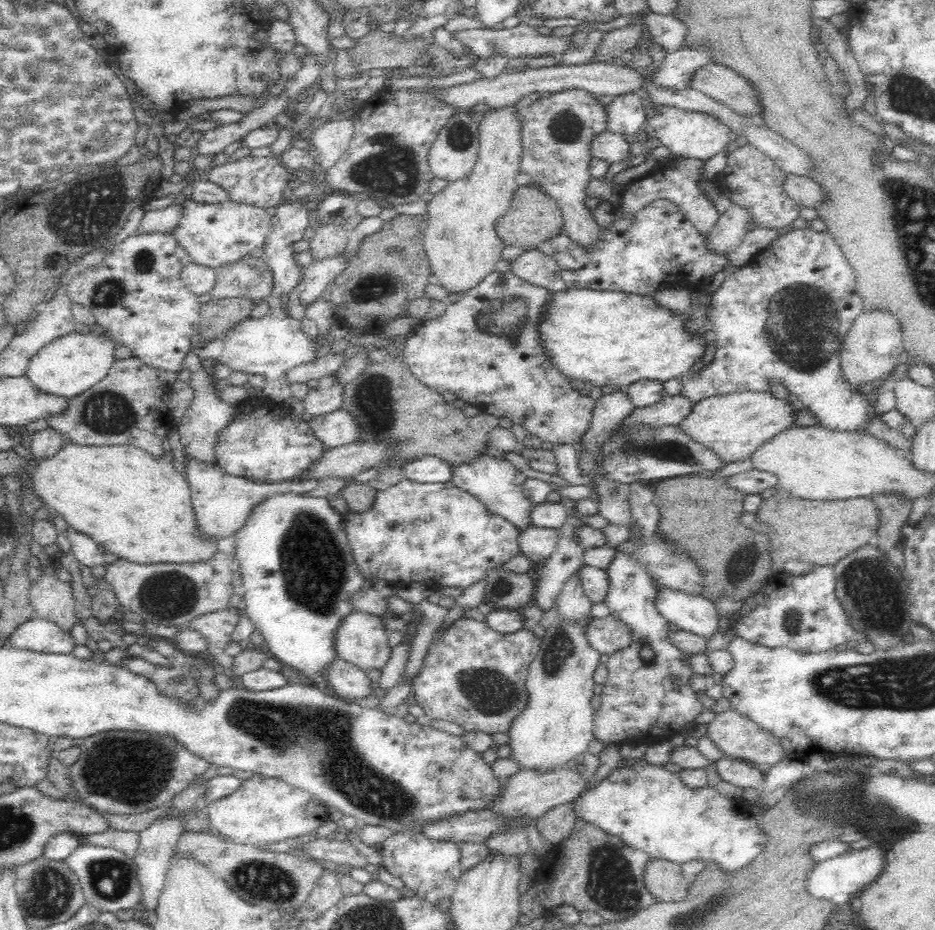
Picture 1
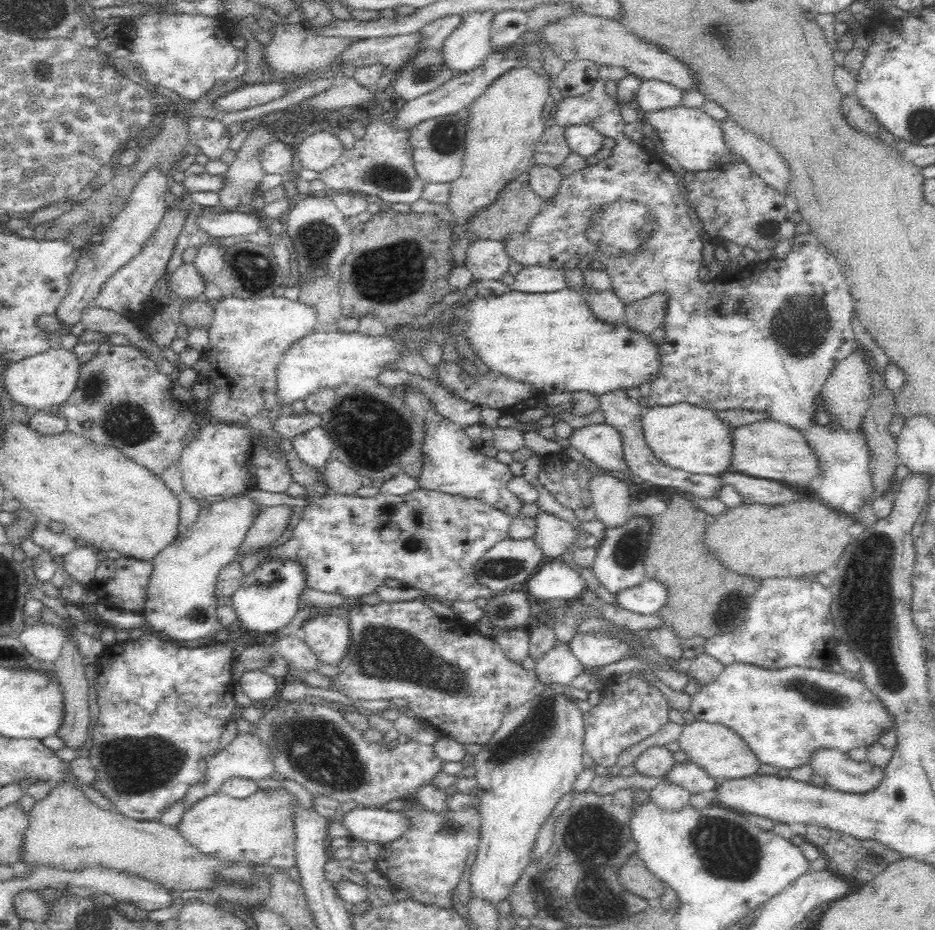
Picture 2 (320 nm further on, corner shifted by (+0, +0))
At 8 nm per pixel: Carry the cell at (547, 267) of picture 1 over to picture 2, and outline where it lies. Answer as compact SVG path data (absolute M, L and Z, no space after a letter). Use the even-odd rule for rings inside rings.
M542 265L525 266L514 275L514 278L514 283L511 286L512 291L554 292L565 287L565 276L559 268Z

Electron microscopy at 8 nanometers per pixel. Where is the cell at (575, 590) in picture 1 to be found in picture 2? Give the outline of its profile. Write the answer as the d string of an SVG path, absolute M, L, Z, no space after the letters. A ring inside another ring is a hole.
M554 642L541 657L536 658L535 670L545 685L570 687L572 680L583 674L585 668L572 653L570 642Z

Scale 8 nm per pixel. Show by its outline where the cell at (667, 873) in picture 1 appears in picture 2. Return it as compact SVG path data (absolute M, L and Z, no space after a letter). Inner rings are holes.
M632 854L632 858L628 858L626 864L621 866L619 875L624 887L648 900L661 898L667 887L662 879L648 870L644 861L636 854Z

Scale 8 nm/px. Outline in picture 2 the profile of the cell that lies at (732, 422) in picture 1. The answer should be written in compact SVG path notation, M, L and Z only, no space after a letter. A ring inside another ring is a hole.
M683 402L670 407L648 407L642 416L646 443L660 462L686 472L718 475L732 464L736 427L713 408Z

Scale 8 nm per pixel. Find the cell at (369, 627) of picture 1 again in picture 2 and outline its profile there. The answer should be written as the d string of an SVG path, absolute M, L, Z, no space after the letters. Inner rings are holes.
M318 614L304 622L304 641L320 662L339 666L350 648L350 623L343 614Z

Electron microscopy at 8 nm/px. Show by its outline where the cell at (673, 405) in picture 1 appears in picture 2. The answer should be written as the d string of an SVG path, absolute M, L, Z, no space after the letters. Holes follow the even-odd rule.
M605 422L576 428L569 442L600 468L620 472L628 484L634 484L634 473L624 459L624 439L616 427Z

